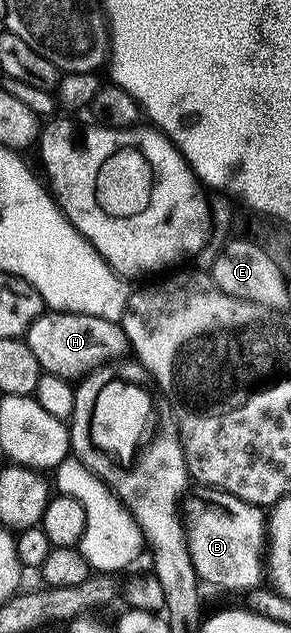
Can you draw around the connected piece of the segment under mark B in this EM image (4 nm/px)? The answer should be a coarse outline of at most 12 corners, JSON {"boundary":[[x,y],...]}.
{"boundary":[[204,487],[183,498],[197,578],[250,588],[265,510]]}

